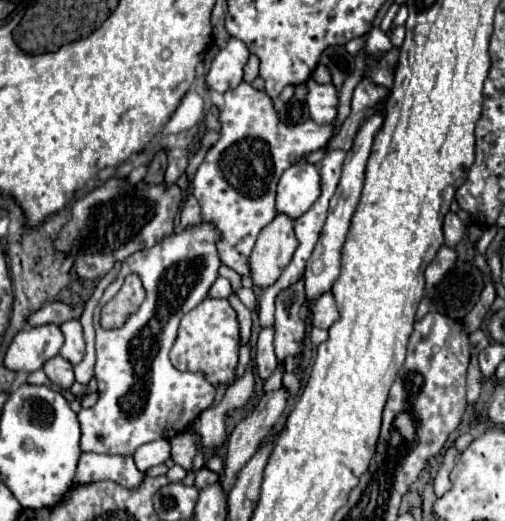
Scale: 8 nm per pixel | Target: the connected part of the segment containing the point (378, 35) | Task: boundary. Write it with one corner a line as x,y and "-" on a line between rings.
374,27
370,33
368,33
368,53
374,55
374,57
380,57
382,53
390,51
392,49
392,43
390,43
390,37
380,29
380,27

